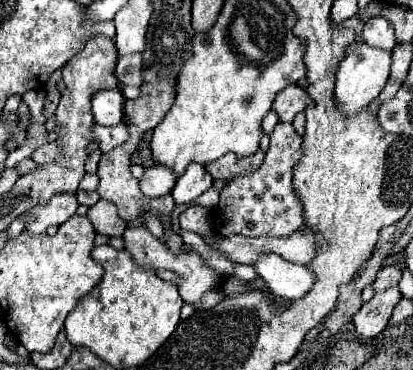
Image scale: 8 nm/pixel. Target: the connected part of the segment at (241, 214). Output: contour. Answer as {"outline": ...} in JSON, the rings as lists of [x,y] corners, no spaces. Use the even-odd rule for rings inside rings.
{"outline":[[[276,124],[272,136],[270,136],[270,150],[266,152],[266,158],[262,166],[246,176],[232,178],[220,192],[220,204],[214,212],[214,228],[216,234],[222,238],[244,234],[244,236],[274,236],[274,238],[286,238],[292,236],[296,230],[304,226],[304,206],[298,198],[298,192],[294,190],[294,168],[302,158],[302,142],[304,138],[294,130],[292,124]]]}

